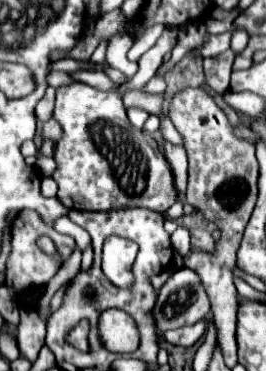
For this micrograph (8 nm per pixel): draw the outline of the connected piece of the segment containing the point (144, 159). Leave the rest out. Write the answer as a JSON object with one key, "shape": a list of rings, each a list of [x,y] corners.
{"shape":[[[165,28],[163,36],[157,40],[157,44],[141,56],[139,72],[133,78],[129,78],[129,82],[121,84],[119,90],[101,92],[93,86],[87,86],[81,82],[73,82],[73,84],[57,88],[53,118],[61,124],[63,138],[55,146],[57,170],[55,170],[53,178],[57,178],[57,184],[59,184],[57,198],[63,202],[63,206],[73,208],[73,210],[109,210],[109,208],[143,206],[143,208],[149,208],[155,212],[165,212],[173,202],[177,202],[177,192],[173,188],[173,176],[171,176],[165,156],[159,152],[157,142],[151,136],[147,136],[147,132],[137,130],[129,124],[123,102],[121,102],[123,92],[143,88],[155,76],[157,68],[163,62],[163,54],[171,52],[171,48],[173,48],[173,38],[177,36],[177,32],[179,32],[179,28]]]}

